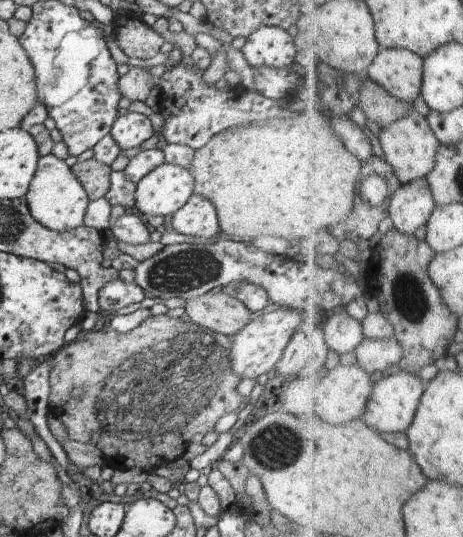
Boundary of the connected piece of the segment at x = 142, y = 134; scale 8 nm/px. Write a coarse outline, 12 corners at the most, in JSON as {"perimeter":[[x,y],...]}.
{"perimeter":[[126,112],[109,134],[121,151],[153,136],[148,116]]}

